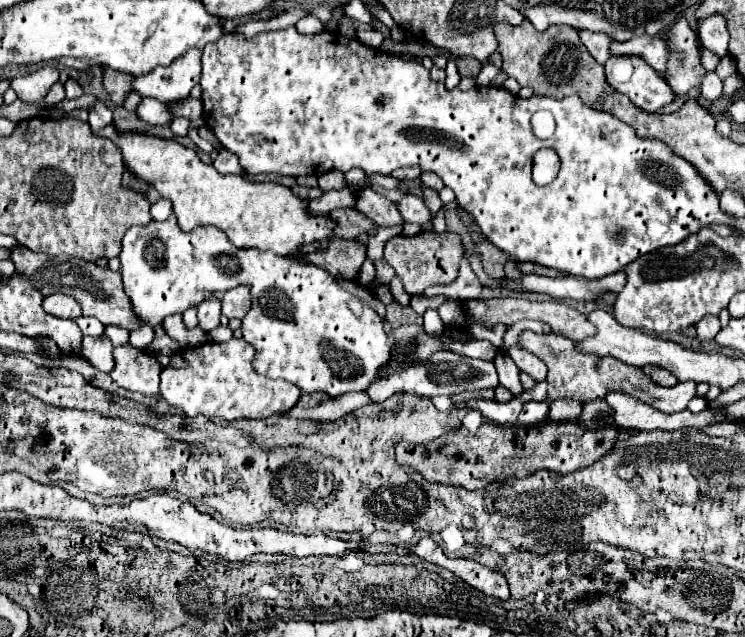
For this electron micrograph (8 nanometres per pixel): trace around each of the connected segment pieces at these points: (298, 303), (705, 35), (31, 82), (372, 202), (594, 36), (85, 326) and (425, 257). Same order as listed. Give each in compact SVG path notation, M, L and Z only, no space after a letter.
M174 215L162 223L132 227L122 239L120 263L132 313L140 319L140 327L130 331L130 343L142 351L150 347L156 327L162 327L166 317L198 307L212 293L246 285L252 293L252 309L244 317L242 335L256 347L252 367L258 375L296 383L306 395L324 393L334 399L346 393L366 393L392 355L380 315L342 289L330 273L294 257L236 249L214 227L184 233Z
M712 15L704 19L698 27L700 41L706 49L716 53L718 57L728 55L728 31L726 31L726 19L720 15Z
M46 67L46 69L40 69L38 73L34 73L34 75L14 79L10 87L16 91L20 101L36 103L36 101L42 101L48 95L50 87L56 81L58 81L58 71L52 69L52 67Z
M370 187L354 189L354 193L356 193L354 209L360 211L370 221L374 221L378 227L390 227L390 225L404 223L396 205L390 199L384 199L382 195L374 193Z
M578 31L582 43L586 45L586 49L592 53L592 57L598 61L598 63L606 63L606 59L610 57L610 51L608 51L608 45L612 43L612 39L604 33L592 33L592 31Z
M80 317L80 319L74 319L74 323L80 327L80 333L86 337L86 335L92 335L92 337L98 337L104 333L104 325L94 319L94 317Z
M422 231L414 237L398 235L386 241L384 259L388 265L392 265L398 271L398 277L404 283L404 289L410 295L418 295L426 287L448 285L458 277L458 265L462 259L460 237L454 233L434 233L434 231Z

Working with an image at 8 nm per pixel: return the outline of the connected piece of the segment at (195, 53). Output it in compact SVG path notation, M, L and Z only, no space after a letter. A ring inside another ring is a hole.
M192 49L168 67L156 67L152 73L136 77L134 89L142 97L152 97L162 103L180 101L190 95L190 89L200 79L202 49Z

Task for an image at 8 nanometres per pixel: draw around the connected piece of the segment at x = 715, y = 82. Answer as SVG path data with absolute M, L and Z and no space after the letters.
M712 71L712 73L706 73L704 77L704 85L702 85L702 97L706 101L716 101L720 95L722 95L722 81L718 79L718 75Z

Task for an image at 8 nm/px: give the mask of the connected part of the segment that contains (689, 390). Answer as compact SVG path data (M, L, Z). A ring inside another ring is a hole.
M522 331L520 333L520 349L526 350L546 363L547 367L547 397L552 401L556 399L578 399L580 403L590 403L596 399L604 399L604 395L608 395L608 391L624 391L624 395L632 395L636 399L640 399L642 403L648 403L650 407L656 407L664 413L676 413L676 411L684 411L686 405L690 403L692 397L696 397L696 383L678 383L670 389L664 389L660 385L656 385L650 377L646 377L642 373L642 369L638 367L630 367L624 365L612 357L594 357L594 355L584 355L574 351L574 341L556 335L556 333L548 333L536 335L532 331Z

